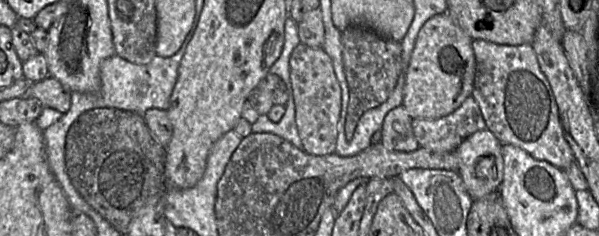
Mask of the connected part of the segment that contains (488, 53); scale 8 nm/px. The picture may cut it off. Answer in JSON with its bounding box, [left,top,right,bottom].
[471,40,575,170]

